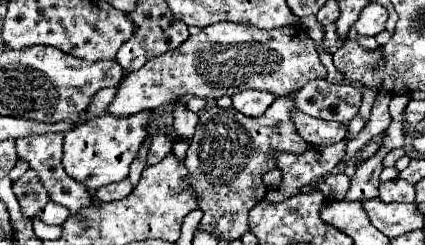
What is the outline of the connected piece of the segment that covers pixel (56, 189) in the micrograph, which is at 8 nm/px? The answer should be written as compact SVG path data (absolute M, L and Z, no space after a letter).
M36 134L36 136L26 136L26 138L16 138L16 150L18 156L24 158L32 170L38 172L42 184L46 186L50 200L56 204L62 204L64 208L70 210L70 214L76 214L78 210L86 208L90 204L90 194L84 186L74 182L64 170L62 170L62 146L64 146L64 134Z

